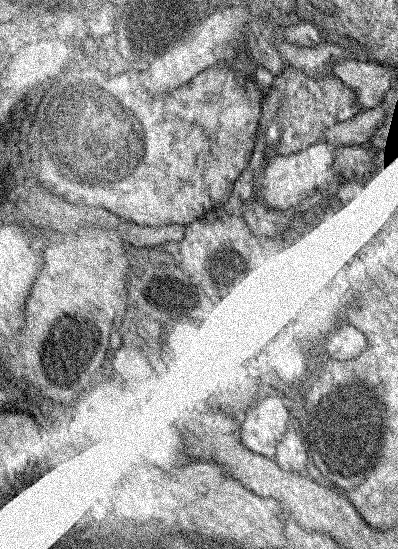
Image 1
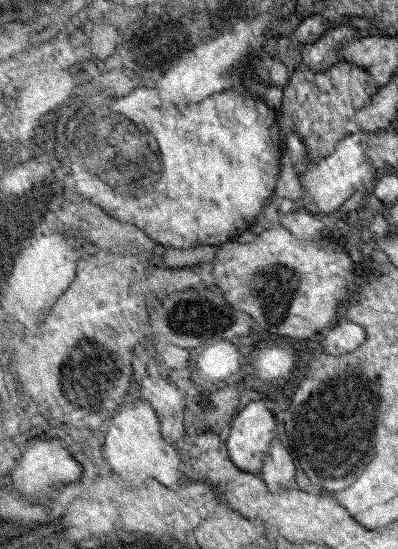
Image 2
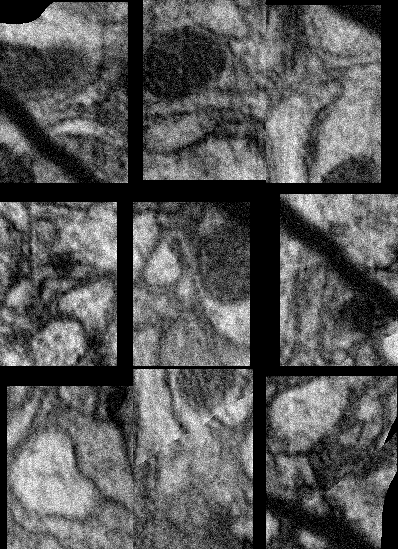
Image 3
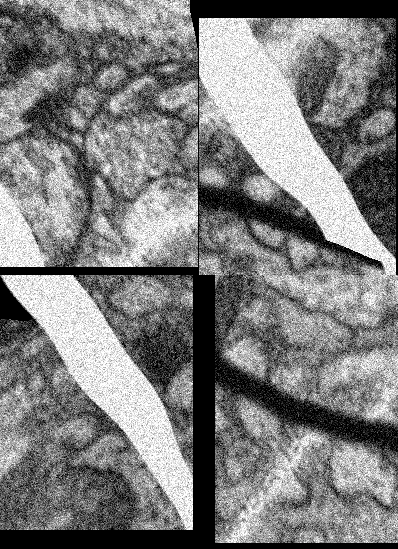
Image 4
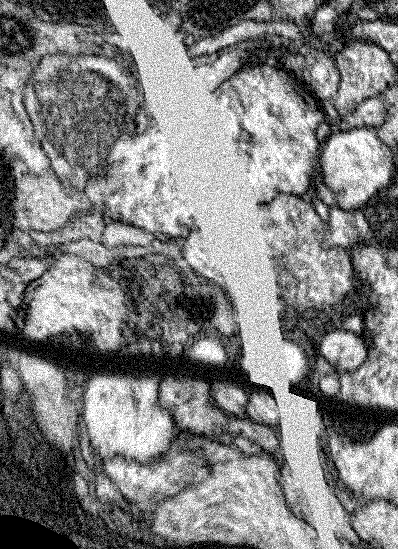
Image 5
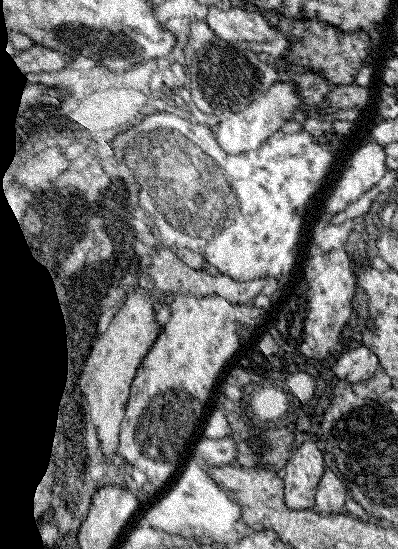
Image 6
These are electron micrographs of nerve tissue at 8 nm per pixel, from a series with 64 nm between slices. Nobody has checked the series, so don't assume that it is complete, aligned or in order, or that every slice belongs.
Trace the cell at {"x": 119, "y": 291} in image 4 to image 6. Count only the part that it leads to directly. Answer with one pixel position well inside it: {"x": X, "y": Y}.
{"x": 245, "y": 29}

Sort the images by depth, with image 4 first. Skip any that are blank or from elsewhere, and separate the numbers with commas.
4, 2, 1, 6, 3, 5

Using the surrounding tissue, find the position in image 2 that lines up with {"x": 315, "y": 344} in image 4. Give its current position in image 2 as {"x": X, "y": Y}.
{"x": 126, "y": 253}

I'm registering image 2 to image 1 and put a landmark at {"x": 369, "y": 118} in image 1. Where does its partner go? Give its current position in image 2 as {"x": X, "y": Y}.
{"x": 385, "y": 97}

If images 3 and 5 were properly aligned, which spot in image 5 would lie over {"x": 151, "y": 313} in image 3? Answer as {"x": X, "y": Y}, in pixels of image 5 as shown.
{"x": 261, "y": 449}

